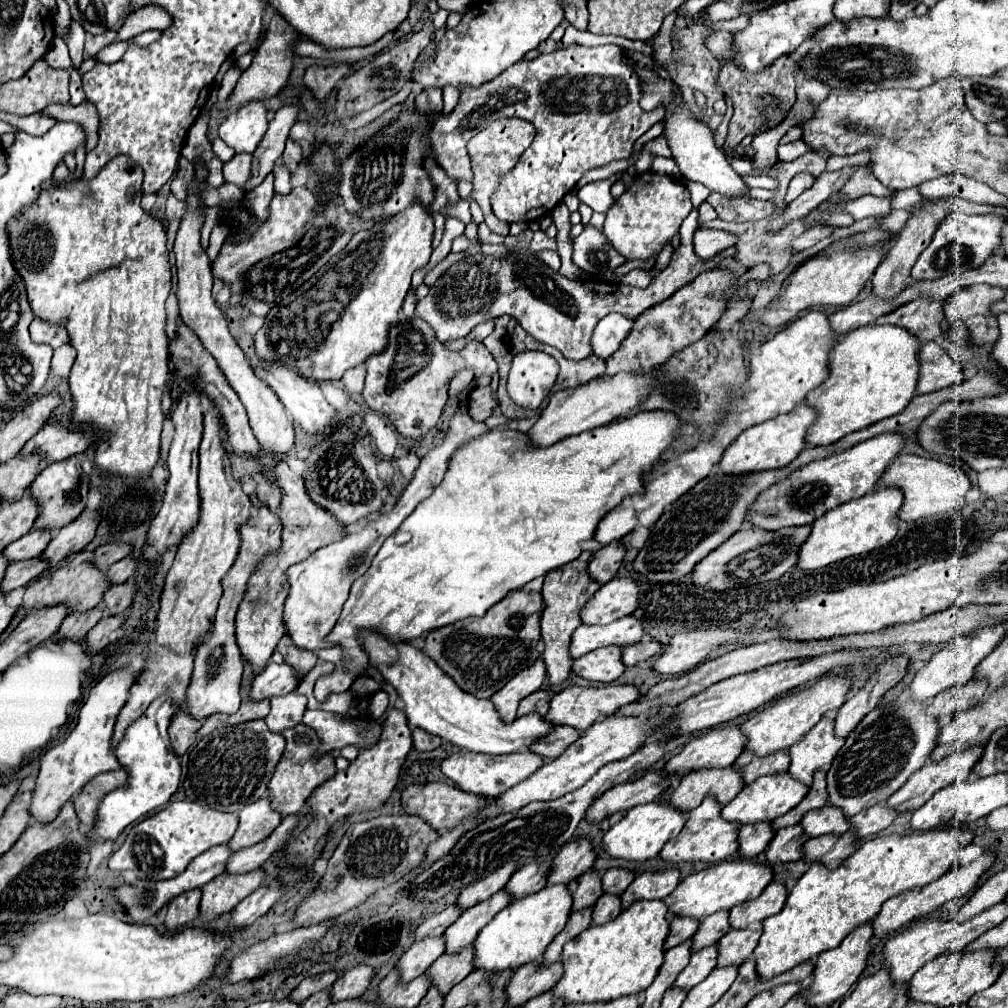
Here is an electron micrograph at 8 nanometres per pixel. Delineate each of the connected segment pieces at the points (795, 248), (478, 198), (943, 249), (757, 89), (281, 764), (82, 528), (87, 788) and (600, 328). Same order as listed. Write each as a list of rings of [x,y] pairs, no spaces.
[[[826,225],[806,229],[798,239],[794,239],[794,241],[788,243],[788,249],[790,249],[792,253],[800,253],[800,251],[804,251],[804,249],[814,247],[818,241],[826,239],[830,233],[832,233],[832,227],[826,227]]]
[[[502,117],[500,121],[494,121],[492,125],[482,129],[478,135],[474,135],[468,141],[468,155],[470,155],[470,161],[472,161],[472,173],[474,173],[470,197],[480,205],[480,209],[484,213],[484,223],[488,225],[488,229],[492,233],[508,235],[510,225],[500,221],[498,217],[494,217],[494,213],[490,209],[490,195],[498,187],[498,179],[504,173],[508,173],[518,163],[520,155],[530,147],[534,135],[536,135],[536,129],[534,129],[532,123],[528,123],[524,119],[516,119],[516,117]]]
[[[952,213],[948,215],[938,231],[932,237],[932,243],[920,253],[918,261],[912,267],[910,277],[914,281],[926,281],[926,279],[938,279],[948,273],[958,273],[966,269],[980,267],[1000,245],[1000,231],[1004,227],[1004,219],[998,215],[960,215]]]
[[[780,57],[776,59],[772,65],[764,67],[762,71],[758,73],[746,73],[742,69],[738,69],[738,65],[734,63],[726,63],[722,65],[722,71],[720,71],[720,77],[718,77],[718,85],[722,89],[724,95],[728,95],[734,103],[734,115],[732,115],[732,121],[730,121],[730,131],[728,131],[728,139],[724,143],[724,153],[726,155],[732,155],[732,157],[738,157],[732,149],[750,133],[754,133],[758,129],[758,123],[762,121],[762,115],[758,113],[758,99],[764,95],[764,93],[770,93],[774,95],[776,99],[782,101],[782,107],[792,107],[794,101],[796,101],[796,71],[798,69],[798,63],[792,59],[792,57]]]
[[[296,725],[292,729],[286,729],[284,733],[284,739],[286,739],[286,749],[284,749],[284,755],[282,759],[278,761],[276,765],[276,771],[268,783],[268,799],[272,803],[272,809],[276,813],[280,813],[282,817],[288,817],[288,815],[296,815],[300,813],[300,809],[306,805],[306,799],[308,795],[320,787],[324,781],[332,778],[336,772],[335,758],[332,753],[320,757],[318,761],[312,757],[316,753],[316,747],[320,745],[314,729],[306,727],[306,725]]]
[[[86,509],[78,519],[64,525],[58,531],[58,535],[54,535],[54,539],[48,543],[46,551],[42,553],[42,557],[48,559],[50,569],[56,567],[58,563],[62,563],[68,555],[80,553],[94,539],[100,517],[102,517],[100,509],[96,509],[96,511]]]
[[[124,769],[100,773],[92,781],[88,781],[88,785],[84,785],[84,789],[74,799],[74,809],[76,809],[76,815],[78,815],[80,823],[92,825],[92,821],[96,817],[96,807],[102,801],[102,797],[108,791],[124,785],[124,781],[126,781],[126,771]]]
[[[610,313],[606,315],[594,329],[592,335],[592,349],[594,355],[598,355],[600,359],[608,359],[612,357],[618,349],[620,343],[628,337],[628,333],[632,331],[632,319],[618,315],[618,313]]]

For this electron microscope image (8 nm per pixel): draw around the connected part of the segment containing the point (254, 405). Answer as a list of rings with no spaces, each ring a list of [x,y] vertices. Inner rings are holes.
[[[190,191],[188,195],[188,213],[184,215],[176,243],[174,243],[174,255],[176,255],[176,267],[178,267],[178,285],[176,285],[176,299],[180,307],[180,315],[186,327],[190,327],[200,341],[204,343],[206,351],[216,359],[218,367],[222,369],[224,377],[232,385],[232,389],[238,393],[240,401],[246,407],[246,413],[250,417],[250,427],[258,439],[258,443],[270,451],[270,453],[286,453],[294,445],[294,427],[286,415],[284,405],[280,405],[276,393],[254,375],[244,351],[238,347],[234,337],[228,331],[228,323],[224,319],[224,313],[216,307],[212,299],[212,271],[210,271],[210,261],[206,251],[200,247],[200,227],[202,227],[202,207],[200,207],[200,197]]]

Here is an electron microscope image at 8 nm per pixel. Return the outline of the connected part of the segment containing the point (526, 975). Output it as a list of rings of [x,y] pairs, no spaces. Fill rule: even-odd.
[[[560,961],[542,965],[542,963],[528,963],[516,969],[516,973],[510,979],[510,985],[506,989],[508,993],[508,1005],[522,1007],[532,997],[542,995],[544,991],[552,989],[556,981],[560,981],[560,973],[564,973],[564,967]]]

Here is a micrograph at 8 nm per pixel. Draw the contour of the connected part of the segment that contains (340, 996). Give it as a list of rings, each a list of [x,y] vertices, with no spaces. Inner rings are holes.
[[[356,965],[354,969],[342,973],[340,979],[332,985],[332,1001],[344,1001],[364,995],[374,975],[376,969],[370,965]]]

